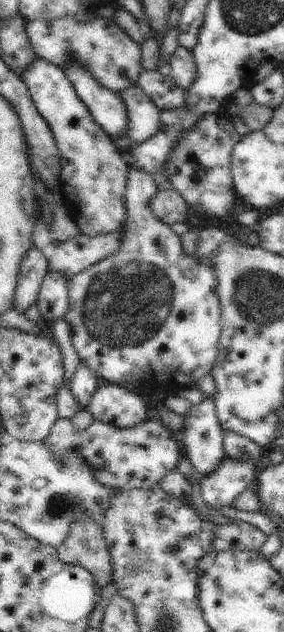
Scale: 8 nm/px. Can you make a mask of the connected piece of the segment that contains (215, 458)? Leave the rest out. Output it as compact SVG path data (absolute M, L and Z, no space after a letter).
M214 398L203 399L199 404L192 405L190 411L184 415L184 427L175 436L179 445L184 445L186 458L192 464L193 469L203 477L210 475L218 465L226 459L224 453L223 439L224 432L215 412Z

